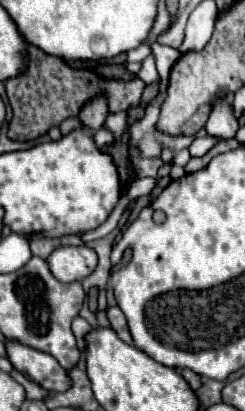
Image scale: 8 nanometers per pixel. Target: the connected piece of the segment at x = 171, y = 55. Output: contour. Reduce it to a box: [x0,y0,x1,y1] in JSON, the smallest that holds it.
[153,44,179,93]

